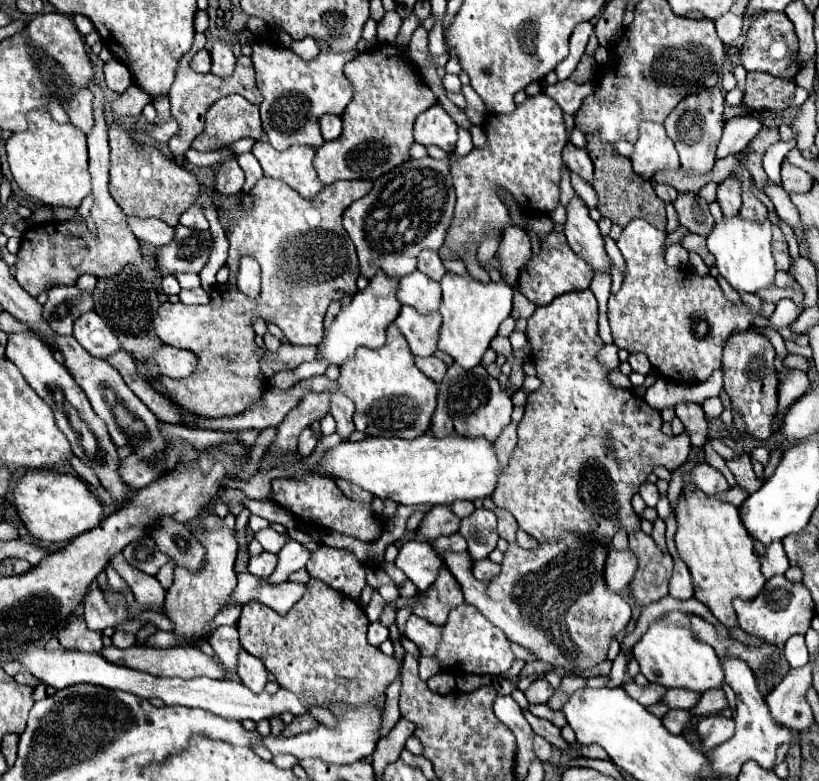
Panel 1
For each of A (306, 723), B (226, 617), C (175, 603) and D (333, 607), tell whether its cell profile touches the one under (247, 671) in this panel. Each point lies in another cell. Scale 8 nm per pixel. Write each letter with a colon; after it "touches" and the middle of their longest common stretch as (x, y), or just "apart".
A: apart
B: apart
C: apart
D: touches (257, 657)

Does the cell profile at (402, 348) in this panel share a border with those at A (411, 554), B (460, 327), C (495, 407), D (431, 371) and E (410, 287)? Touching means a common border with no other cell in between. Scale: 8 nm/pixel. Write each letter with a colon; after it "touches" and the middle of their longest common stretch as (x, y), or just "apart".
A: apart
B: apart
C: touches (435, 406)
D: touches (422, 371)
E: apart

